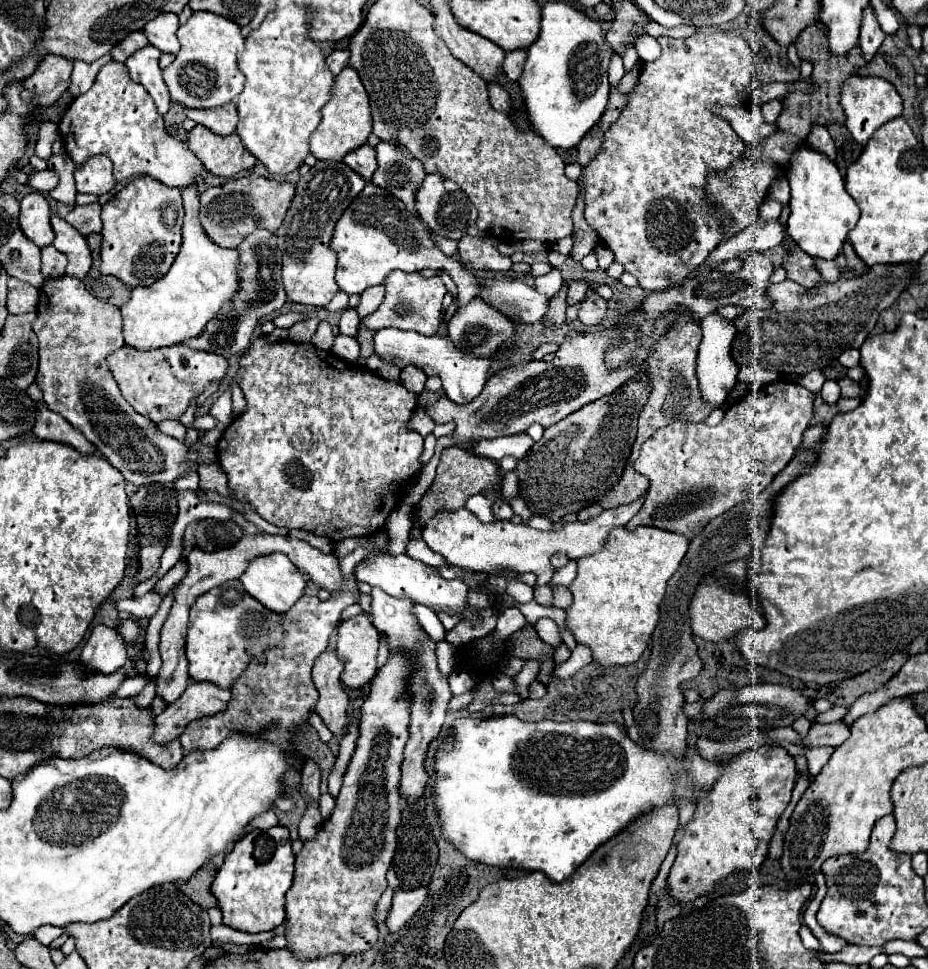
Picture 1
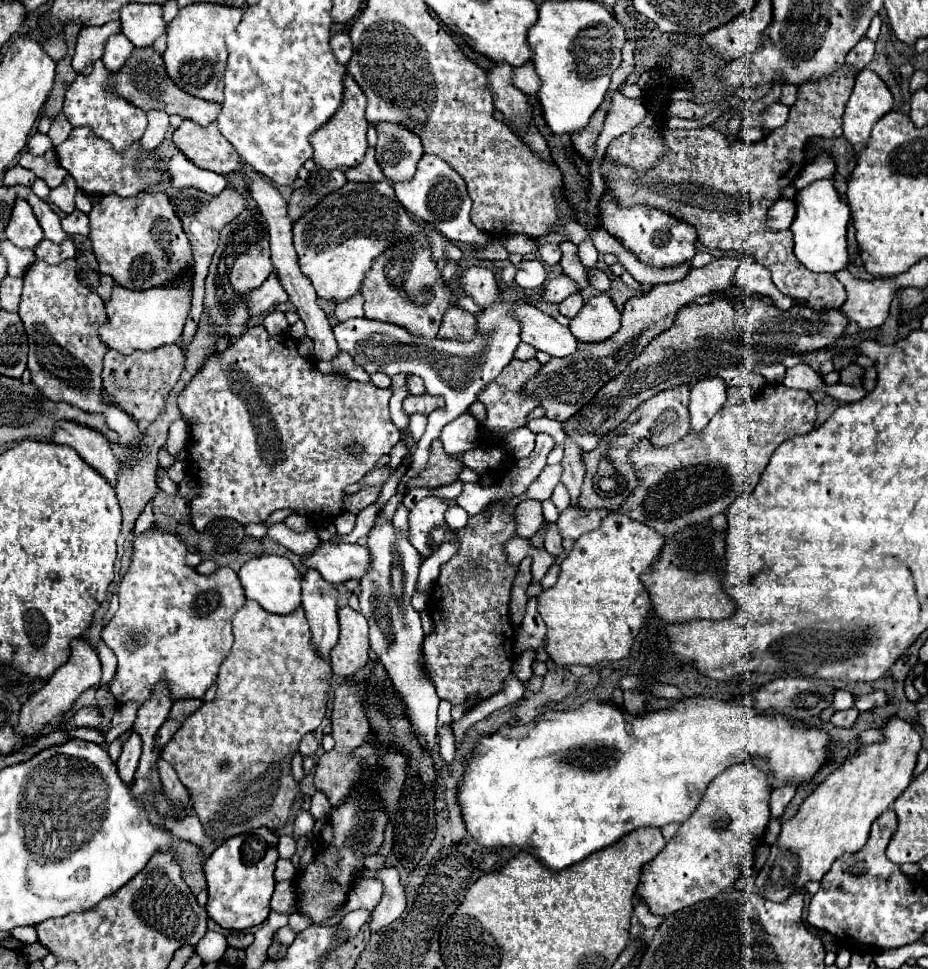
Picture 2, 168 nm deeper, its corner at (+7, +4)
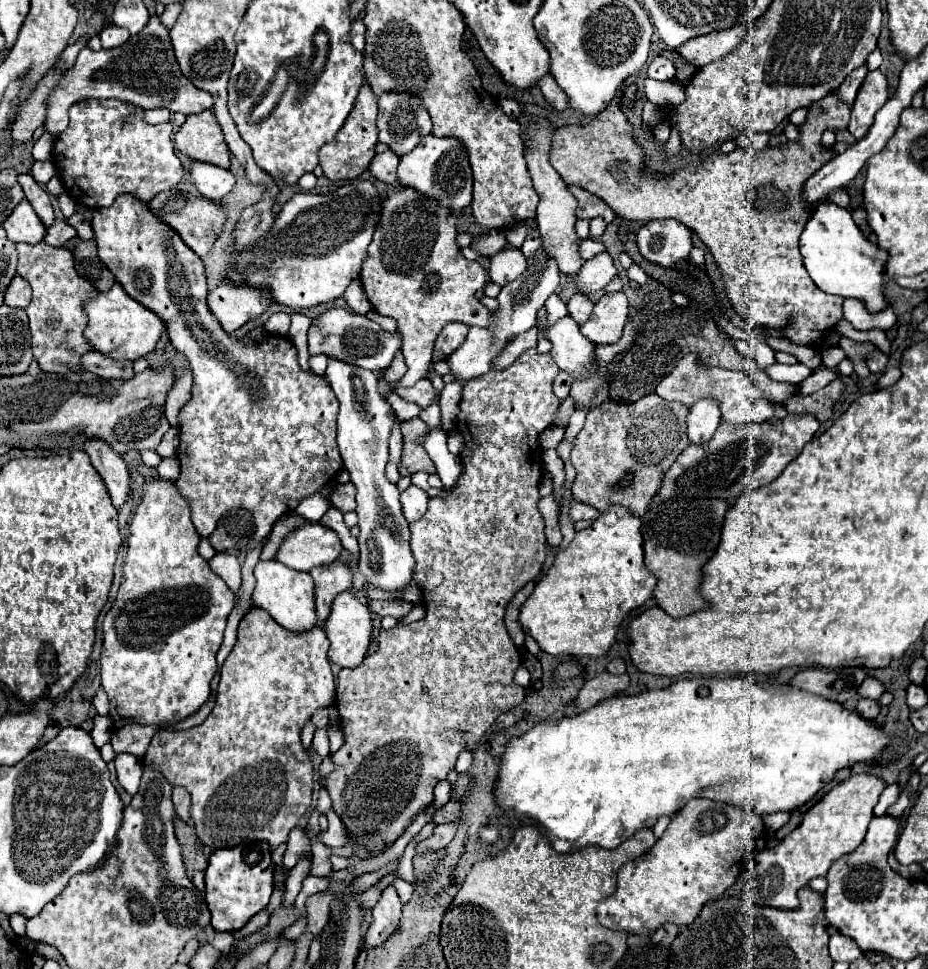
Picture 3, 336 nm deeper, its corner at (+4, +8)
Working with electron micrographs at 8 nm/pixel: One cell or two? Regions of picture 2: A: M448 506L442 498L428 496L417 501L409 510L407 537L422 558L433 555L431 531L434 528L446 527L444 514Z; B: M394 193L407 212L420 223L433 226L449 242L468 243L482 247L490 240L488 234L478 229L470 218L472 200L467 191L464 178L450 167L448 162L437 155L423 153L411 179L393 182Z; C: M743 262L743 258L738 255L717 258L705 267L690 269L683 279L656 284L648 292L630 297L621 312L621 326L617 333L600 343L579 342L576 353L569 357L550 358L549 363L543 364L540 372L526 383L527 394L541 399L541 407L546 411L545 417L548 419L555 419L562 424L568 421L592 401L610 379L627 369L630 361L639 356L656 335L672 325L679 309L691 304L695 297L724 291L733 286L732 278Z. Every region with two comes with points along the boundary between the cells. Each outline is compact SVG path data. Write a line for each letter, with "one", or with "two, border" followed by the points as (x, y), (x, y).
A: one
B: one
C: one

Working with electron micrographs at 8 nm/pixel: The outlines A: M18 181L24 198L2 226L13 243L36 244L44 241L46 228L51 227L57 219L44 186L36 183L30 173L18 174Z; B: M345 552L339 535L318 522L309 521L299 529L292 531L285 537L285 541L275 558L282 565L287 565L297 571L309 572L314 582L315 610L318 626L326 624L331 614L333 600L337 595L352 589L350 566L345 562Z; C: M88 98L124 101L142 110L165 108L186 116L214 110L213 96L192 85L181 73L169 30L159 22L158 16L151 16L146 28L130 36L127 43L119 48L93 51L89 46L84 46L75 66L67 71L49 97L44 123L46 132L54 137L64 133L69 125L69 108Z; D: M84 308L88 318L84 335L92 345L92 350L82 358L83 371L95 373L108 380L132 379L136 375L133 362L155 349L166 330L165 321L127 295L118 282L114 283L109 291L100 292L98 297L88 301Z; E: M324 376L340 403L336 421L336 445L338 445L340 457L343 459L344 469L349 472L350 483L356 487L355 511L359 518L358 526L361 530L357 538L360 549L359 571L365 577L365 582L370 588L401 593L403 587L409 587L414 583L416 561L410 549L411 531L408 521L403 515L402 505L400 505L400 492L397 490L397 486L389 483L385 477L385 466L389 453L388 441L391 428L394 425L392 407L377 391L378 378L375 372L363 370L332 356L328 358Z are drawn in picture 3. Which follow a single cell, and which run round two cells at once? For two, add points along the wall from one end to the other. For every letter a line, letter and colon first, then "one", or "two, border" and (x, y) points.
A: two, border (24, 198), (31, 205), (45, 228)
B: two, border (342, 559), (340, 558), (328, 566), (313, 567), (307, 571)
C: one
D: two, border (92, 350), (99, 350), (117, 360), (128, 359), (133, 361)
E: one

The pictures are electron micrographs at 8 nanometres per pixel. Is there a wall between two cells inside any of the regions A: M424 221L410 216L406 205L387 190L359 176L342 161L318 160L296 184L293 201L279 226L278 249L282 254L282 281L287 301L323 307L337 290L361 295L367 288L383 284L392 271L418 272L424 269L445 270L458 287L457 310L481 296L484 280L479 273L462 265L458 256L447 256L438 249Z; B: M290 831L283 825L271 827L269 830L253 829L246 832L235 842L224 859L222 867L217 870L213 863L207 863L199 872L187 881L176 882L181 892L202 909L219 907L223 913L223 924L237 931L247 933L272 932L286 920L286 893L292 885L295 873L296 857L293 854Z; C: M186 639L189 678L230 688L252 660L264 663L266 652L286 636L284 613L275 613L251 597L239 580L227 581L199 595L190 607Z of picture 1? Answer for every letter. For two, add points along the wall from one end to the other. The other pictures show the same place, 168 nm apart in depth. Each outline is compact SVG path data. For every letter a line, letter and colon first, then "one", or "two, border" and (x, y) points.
A: two, border (368, 182), (343, 211), (331, 234), (330, 247), (336, 254), (335, 282), (338, 288)
B: two, border (218, 870), (210, 884), (210, 890), (218, 905)
C: one

